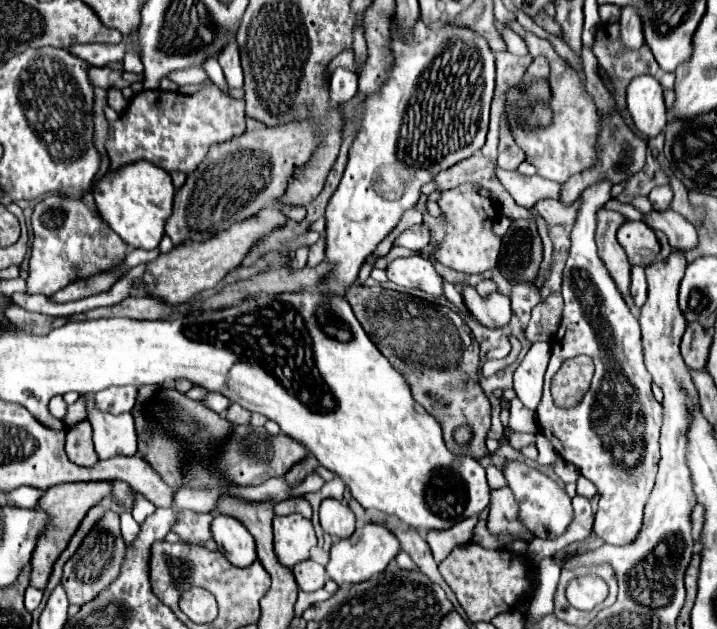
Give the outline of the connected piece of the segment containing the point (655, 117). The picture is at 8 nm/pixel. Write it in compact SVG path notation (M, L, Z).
M638 76L632 80L626 92L628 112L636 128L654 138L666 126L666 104L662 96L662 86L652 76Z

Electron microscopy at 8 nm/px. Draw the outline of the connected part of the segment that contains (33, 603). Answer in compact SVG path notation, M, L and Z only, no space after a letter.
M28 586L26 588L26 610L28 612L34 612L38 608L40 600L42 600L42 590L36 590L36 588Z

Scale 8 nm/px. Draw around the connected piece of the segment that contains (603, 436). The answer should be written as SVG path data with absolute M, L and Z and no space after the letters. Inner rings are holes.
M600 180L592 186L588 186L580 194L580 208L576 214L576 222L570 234L572 248L570 256L564 266L562 274L562 298L564 298L564 318L560 322L560 328L556 336L552 338L552 358L546 370L544 378L544 396L540 402L538 414L538 426L540 432L550 440L554 450L570 464L578 466L580 474L592 480L600 492L596 522L594 522L594 534L604 540L604 544L612 546L628 546L636 540L642 524L644 524L644 508L648 502L648 494L654 488L654 478L658 470L660 460L660 424L662 424L662 404L656 402L652 394L652 378L650 372L644 366L644 348L642 348L642 334L640 324L630 312L630 308L624 304L620 292L616 292L616 286L612 284L612 278L608 276L608 270L604 270L602 260L596 254L596 212L612 198L610 196L612 182ZM578 354L586 354L594 360L596 372L592 378L590 390L584 394L584 398L570 408L560 408L554 404L550 396L550 380L560 370L562 362L566 358L574 358Z

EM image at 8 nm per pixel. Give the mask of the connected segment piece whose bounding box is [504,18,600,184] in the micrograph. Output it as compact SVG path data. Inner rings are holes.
M506 20L504 22L508 28L512 28L518 36L522 36L522 40L526 42L528 50L532 56L546 56L550 60L550 88L552 88L552 112L554 112L554 120L552 126L548 128L540 128L540 130L532 130L532 132L524 132L522 128L514 130L514 140L516 144L526 152L526 158L530 160L530 164L534 164L538 168L538 174L554 180L558 184L564 184L568 180L568 176L582 172L584 168L592 166L596 162L596 150L594 150L594 142L596 142L596 120L600 120L596 106L590 102L584 82L578 76L578 72L574 68L570 68L566 64L566 60L562 60L552 44L548 40L538 38L536 34L532 34L530 30L526 30L524 26L518 24L518 20Z

